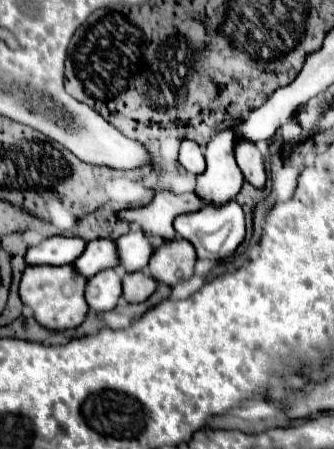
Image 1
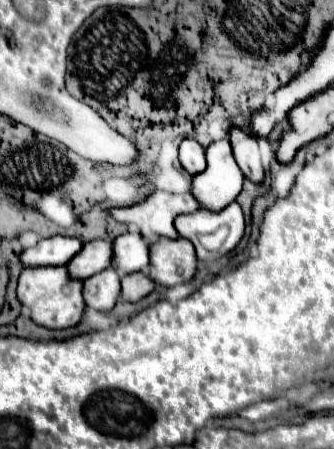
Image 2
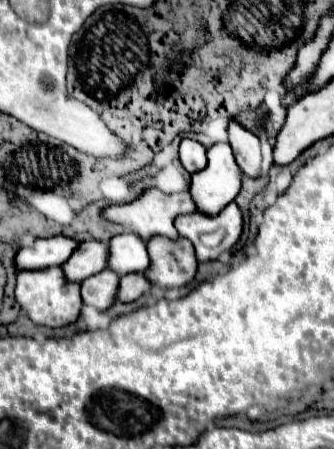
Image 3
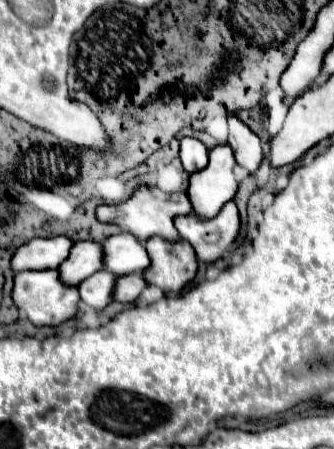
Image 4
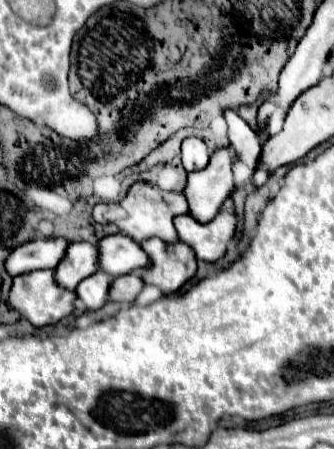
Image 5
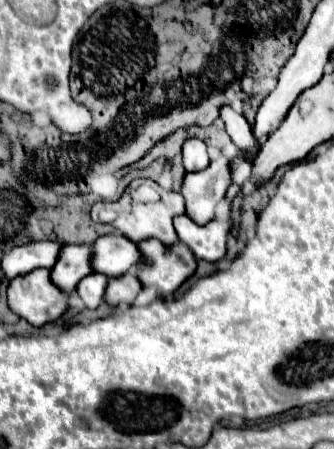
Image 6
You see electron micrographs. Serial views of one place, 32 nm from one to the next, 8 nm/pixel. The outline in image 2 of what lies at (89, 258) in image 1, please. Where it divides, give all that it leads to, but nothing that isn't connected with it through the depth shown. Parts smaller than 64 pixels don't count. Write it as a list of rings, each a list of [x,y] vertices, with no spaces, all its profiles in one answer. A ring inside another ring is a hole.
[[[90,240],[84,242],[84,250],[80,250],[68,264],[68,274],[76,276],[76,280],[86,280],[104,268],[108,268],[112,262],[112,244],[104,240]]]

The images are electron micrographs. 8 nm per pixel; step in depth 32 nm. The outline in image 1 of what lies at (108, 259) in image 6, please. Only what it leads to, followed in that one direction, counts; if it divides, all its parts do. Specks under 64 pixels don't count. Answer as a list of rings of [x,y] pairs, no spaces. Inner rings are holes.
[[[140,230],[128,232],[116,240],[116,252],[118,252],[120,268],[124,272],[146,270],[152,250],[154,246],[148,242],[148,238]]]

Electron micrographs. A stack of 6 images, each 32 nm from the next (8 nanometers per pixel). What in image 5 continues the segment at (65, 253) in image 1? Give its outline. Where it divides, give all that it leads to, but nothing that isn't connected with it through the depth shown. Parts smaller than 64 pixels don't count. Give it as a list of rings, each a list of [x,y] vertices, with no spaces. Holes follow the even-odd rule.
[[[64,238],[26,242],[8,254],[8,258],[4,260],[4,268],[10,276],[42,268],[56,268],[66,252],[66,246],[68,242]]]

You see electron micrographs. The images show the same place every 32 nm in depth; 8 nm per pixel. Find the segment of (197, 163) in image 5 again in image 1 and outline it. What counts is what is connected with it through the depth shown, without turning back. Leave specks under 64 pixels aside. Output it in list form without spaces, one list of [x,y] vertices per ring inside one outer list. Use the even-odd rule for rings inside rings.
[[[184,140],[180,144],[180,158],[178,160],[192,174],[202,174],[204,168],[206,168],[204,154],[202,154],[200,146],[194,140]]]

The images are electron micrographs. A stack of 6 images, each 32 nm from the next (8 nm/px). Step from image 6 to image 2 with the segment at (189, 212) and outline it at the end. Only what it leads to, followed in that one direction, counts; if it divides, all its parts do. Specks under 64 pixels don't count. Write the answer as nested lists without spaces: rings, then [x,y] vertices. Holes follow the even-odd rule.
[[[228,138],[212,142],[206,148],[206,160],[206,170],[194,176],[192,194],[200,200],[200,208],[214,212],[236,200],[244,174],[238,170]]]

